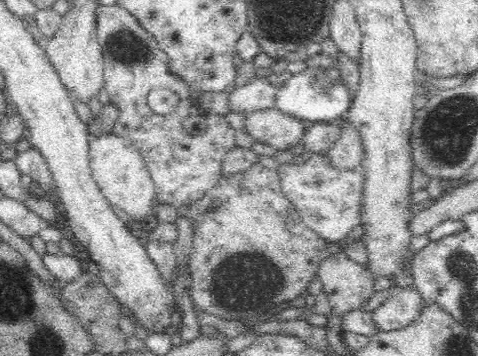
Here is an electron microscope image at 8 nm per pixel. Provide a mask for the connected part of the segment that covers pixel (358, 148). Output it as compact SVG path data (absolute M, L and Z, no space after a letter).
M341 122L341 136L329 151L330 166L336 170L360 170L363 149L360 134L349 122Z

